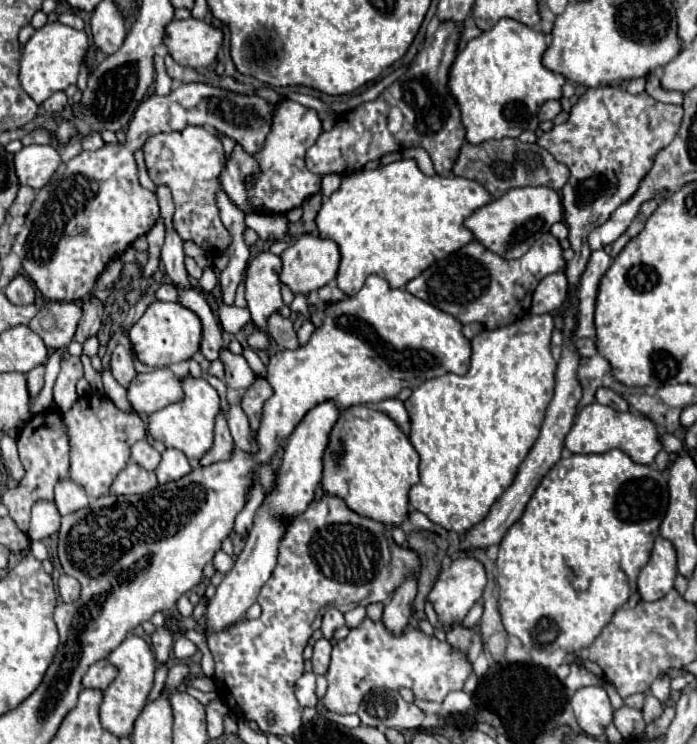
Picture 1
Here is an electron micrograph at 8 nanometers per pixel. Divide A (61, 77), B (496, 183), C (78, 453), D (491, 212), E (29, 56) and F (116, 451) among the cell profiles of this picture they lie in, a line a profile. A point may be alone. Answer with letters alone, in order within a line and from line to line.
A E
B
C F
D

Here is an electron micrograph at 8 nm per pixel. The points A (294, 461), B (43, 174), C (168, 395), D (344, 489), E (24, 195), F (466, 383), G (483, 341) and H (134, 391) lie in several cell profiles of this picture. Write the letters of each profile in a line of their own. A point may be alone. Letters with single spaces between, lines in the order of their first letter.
A
B
C H
D
E
F G

